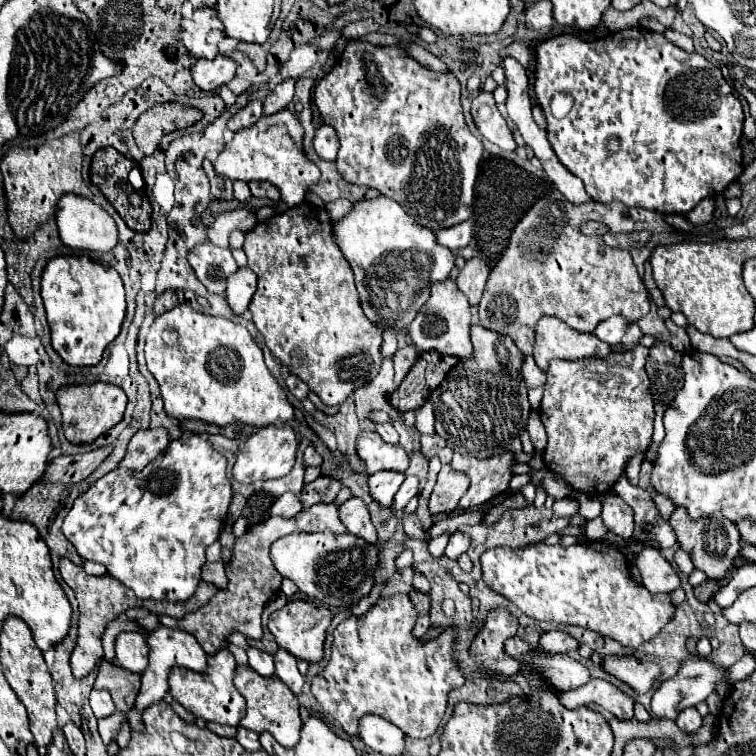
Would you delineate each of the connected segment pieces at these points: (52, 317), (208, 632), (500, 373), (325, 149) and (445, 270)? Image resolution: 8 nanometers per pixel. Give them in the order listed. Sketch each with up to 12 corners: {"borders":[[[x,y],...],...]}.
{"borders":[[[56,256],[42,272],[52,348],[94,366],[120,334],[112,266]],[[336,504],[248,528],[226,590],[178,620],[214,654],[234,630],[262,638],[282,576],[268,548],[292,532],[346,532]],[[472,326],[474,360],[430,394],[436,434],[476,460],[514,450],[524,354]],[[322,124],[312,146],[322,160],[334,162],[338,154],[338,134]],[[386,196],[354,202],[332,238],[366,318],[410,326],[454,254]]]}

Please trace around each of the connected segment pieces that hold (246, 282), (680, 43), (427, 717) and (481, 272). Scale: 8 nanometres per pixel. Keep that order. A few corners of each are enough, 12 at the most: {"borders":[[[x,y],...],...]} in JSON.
{"borders":[[[246,266],[228,278],[226,300],[244,314],[256,292],[256,274]],[[666,30],[664,36],[686,52],[694,52],[694,40],[682,32]],[[410,598],[334,630],[312,694],[350,736],[376,714],[428,738],[466,676],[456,628]],[[470,258],[460,270],[458,288],[476,306],[482,298],[490,266]]]}

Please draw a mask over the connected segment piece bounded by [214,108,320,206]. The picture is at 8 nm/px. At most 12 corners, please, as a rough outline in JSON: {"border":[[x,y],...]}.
{"border":[[286,108],[234,134],[214,168],[272,182],[288,206],[320,170]]}

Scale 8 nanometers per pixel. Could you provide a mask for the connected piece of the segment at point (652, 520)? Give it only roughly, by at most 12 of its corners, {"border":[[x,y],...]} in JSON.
{"border":[[626,478],[614,490],[634,510],[634,538],[676,544],[652,496]]}

